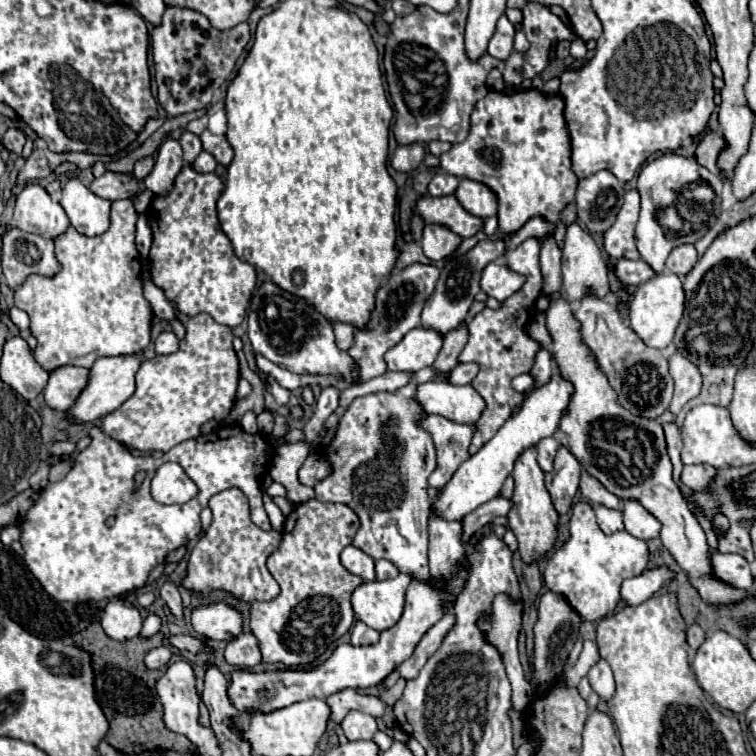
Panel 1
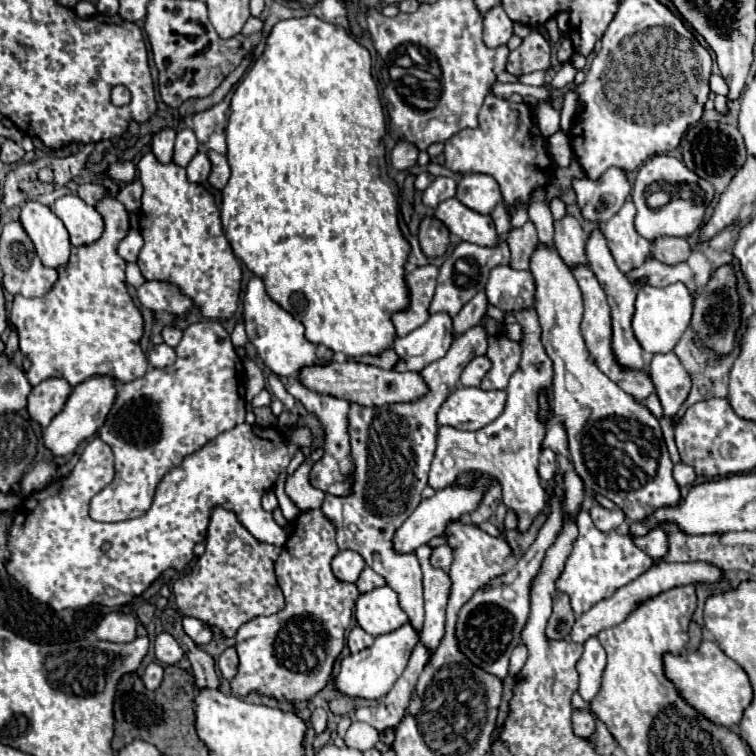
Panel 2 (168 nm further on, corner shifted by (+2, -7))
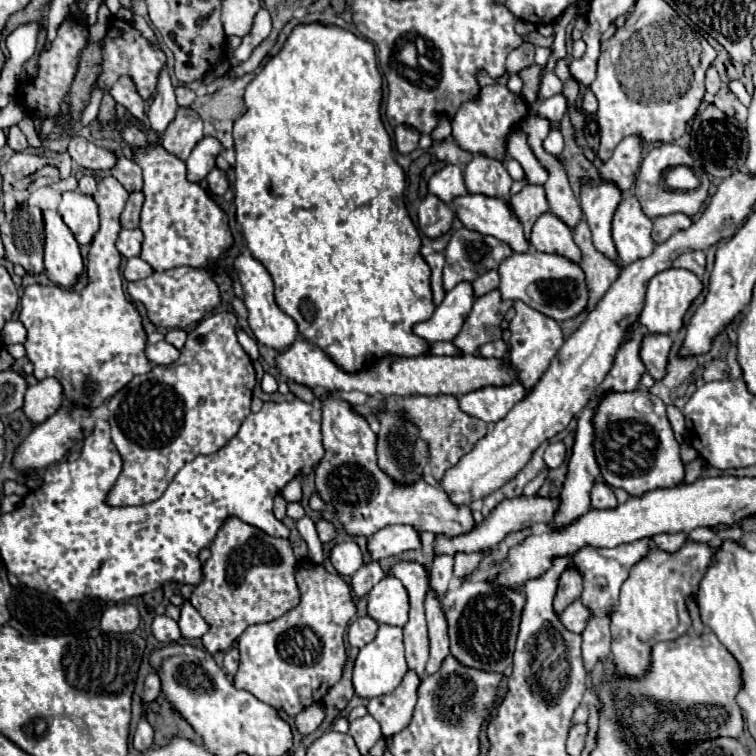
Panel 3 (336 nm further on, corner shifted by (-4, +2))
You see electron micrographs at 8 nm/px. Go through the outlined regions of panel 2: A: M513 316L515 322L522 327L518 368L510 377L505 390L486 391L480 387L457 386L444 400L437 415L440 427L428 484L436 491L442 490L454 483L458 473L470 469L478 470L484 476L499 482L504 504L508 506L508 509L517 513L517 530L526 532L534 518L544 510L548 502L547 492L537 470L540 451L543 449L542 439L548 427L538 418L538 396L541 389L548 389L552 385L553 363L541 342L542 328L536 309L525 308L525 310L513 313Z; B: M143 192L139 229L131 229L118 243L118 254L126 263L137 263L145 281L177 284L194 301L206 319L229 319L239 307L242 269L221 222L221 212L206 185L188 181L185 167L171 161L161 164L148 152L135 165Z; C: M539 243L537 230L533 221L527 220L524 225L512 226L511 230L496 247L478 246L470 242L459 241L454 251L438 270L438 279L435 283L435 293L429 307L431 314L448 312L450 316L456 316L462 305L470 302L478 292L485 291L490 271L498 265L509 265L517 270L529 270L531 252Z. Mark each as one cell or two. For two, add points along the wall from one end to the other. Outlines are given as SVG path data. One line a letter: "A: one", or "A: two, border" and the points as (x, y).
A: two, border (505, 390), (503, 410), (480, 429), (464, 430), (445, 424), (440, 426)
B: two, border (139, 229), (142, 244), (137, 253), (137, 262)
C: two, border (503, 239), (510, 252), (509, 264)

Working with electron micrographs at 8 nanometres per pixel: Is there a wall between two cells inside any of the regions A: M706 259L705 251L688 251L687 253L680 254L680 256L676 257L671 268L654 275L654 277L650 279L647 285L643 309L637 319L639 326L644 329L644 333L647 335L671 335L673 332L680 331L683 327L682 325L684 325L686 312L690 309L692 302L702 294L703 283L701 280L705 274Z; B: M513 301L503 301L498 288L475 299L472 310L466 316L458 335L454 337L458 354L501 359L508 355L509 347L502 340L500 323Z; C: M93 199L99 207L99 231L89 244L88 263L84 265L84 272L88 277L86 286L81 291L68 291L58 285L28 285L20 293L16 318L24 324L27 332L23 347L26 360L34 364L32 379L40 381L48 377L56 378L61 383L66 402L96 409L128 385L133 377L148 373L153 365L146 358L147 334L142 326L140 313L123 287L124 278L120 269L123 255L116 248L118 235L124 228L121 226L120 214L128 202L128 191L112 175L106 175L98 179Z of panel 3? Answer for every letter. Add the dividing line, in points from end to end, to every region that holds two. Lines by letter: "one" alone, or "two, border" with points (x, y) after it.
A: two, border (671, 268), (679, 267), (691, 270), (701, 279)
B: two, border (501, 338), (484, 343), (476, 350), (477, 353)
C: one

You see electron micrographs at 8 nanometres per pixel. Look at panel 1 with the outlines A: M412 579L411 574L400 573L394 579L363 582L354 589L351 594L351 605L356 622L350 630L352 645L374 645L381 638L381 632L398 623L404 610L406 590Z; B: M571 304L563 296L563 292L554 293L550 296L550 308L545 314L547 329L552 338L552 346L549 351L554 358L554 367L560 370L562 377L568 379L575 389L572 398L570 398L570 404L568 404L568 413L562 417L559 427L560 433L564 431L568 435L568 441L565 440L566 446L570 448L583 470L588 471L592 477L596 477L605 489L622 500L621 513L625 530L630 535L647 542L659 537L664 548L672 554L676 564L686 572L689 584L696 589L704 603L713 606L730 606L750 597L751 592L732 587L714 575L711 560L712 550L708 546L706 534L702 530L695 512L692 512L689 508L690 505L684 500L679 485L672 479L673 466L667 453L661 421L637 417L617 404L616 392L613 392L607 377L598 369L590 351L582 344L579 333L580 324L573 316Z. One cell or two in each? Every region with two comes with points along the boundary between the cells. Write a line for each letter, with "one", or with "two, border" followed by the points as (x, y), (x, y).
A: two, border (356, 620), (361, 620), (380, 632)
B: two, border (622, 501), (625, 498), (637, 500), (660, 523), (659, 536)

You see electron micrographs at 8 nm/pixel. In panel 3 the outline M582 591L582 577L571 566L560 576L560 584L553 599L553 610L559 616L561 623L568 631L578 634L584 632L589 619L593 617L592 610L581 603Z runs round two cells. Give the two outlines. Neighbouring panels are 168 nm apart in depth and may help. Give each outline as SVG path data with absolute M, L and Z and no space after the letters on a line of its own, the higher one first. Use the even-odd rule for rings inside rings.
M573 566L568 567L560 576L560 584L553 599L553 610L556 615L560 616L565 607L570 606L574 601L581 600L582 591L583 580L580 573Z
M581 600L574 601L570 606L565 607L564 611L559 616L564 627L572 633L582 634L585 627L588 626L588 621L593 617L592 610L581 603Z

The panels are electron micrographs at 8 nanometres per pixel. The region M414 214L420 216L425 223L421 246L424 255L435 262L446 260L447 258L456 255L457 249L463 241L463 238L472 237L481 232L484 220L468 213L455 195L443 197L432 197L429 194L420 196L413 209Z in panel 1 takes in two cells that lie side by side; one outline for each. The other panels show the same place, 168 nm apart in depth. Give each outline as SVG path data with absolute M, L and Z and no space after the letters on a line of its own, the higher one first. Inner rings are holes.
M455 195L420 196L413 210L414 214L420 216L425 224L442 225L462 238L478 234L484 224L483 219L468 213Z
M425 224L421 246L424 255L435 262L456 255L463 238L442 225Z

